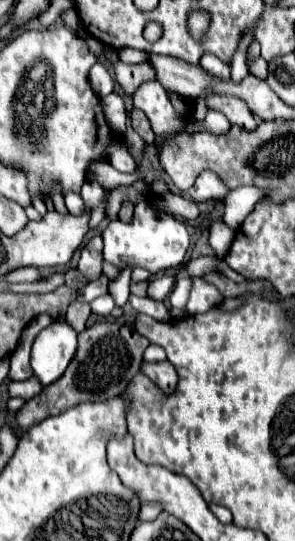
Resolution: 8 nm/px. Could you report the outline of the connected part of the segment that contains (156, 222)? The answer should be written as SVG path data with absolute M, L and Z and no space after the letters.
M146 197L136 203L134 217L130 223L124 221L112 221L104 229L104 261L112 263L118 271L124 271L128 267L142 267L150 275L158 275L160 271L178 267L184 261L186 249L190 245L190 235L180 219L176 219L170 213L158 211L154 207L156 199Z

